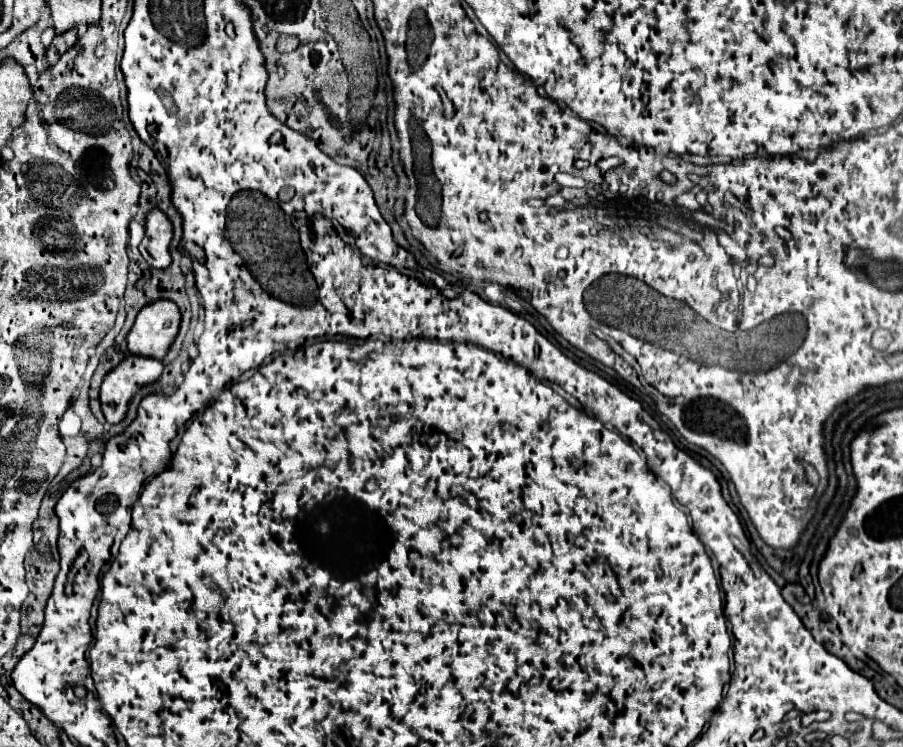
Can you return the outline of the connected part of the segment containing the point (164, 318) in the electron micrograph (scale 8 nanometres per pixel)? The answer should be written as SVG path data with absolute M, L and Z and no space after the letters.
M157 300L145 306L127 336L131 354L163 360L179 332L181 312L171 300Z

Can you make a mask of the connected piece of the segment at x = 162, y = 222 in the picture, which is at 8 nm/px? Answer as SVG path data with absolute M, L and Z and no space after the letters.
M157 208L151 210L147 214L145 238L139 244L139 252L151 268L163 270L171 264L171 252L169 252L171 238L173 238L171 220L161 210L157 210Z

